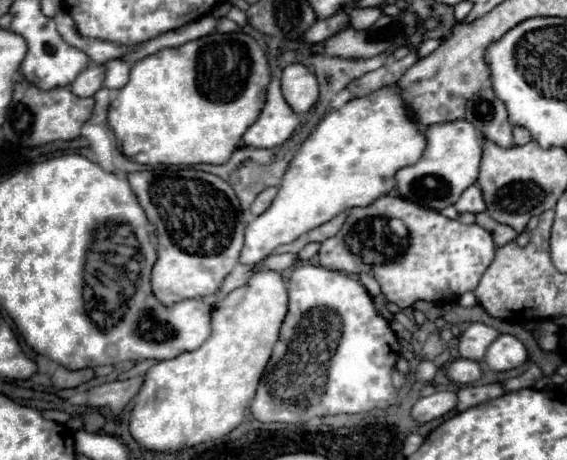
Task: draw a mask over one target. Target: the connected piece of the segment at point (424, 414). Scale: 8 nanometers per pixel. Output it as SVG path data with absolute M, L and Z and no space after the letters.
M437 391L429 397L421 397L415 403L411 415L417 421L425 423L425 421L433 421L433 419L447 415L451 409L455 409L455 405L457 405L457 393L455 391Z

